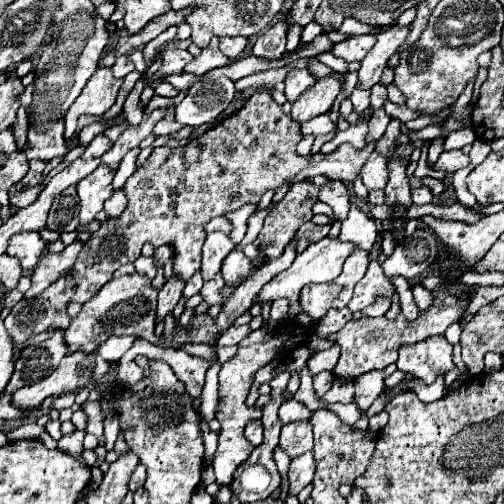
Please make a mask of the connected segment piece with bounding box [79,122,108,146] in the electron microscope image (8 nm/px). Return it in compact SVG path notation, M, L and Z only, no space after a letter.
M105 122L93 123L84 127L79 134L79 145L87 146L97 135L103 133L108 125Z

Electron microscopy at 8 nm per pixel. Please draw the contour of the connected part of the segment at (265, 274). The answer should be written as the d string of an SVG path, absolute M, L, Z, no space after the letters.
M292 240L292 242L284 248L282 256L278 256L278 258L274 258L274 260L268 260L264 266L260 266L260 268L258 268L244 284L240 284L240 286L236 288L236 292L222 304L222 312L220 312L218 318L214 320L216 326L218 326L220 330L228 330L228 326L232 324L232 320L238 318L238 316L242 316L242 314L258 300L258 294L260 294L262 286L268 284L276 274L280 274L280 272L284 272L286 268L290 268L290 264L294 262L296 254L298 254L298 252L296 252L296 240Z

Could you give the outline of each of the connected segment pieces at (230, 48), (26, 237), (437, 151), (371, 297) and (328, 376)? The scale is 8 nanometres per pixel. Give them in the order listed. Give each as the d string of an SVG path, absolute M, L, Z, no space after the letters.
M236 36L236 38L220 38L220 50L228 56L228 58L238 58L242 56L242 52L248 46L248 38Z
M18 232L10 238L6 254L16 256L20 260L22 270L34 270L40 262L40 256L46 248L46 242L40 238L38 232Z
M442 137L437 138L436 140L431 142L427 155L427 162L430 167L433 167L433 165L436 163L441 153L444 151L443 143L444 138Z
M372 260L368 266L366 276L356 284L354 288L354 298L350 300L348 308L352 312L364 310L368 304L372 304L376 298L392 298L394 296L394 286L390 284L390 280L384 276L384 270L380 268L378 260Z
M320 372L320 374L314 376L314 386L316 386L318 396L324 396L330 390L332 380L334 380L334 374L332 372Z

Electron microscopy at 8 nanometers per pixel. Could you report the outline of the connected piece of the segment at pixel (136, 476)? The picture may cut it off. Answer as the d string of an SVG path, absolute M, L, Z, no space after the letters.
M138 464L136 466L136 470L132 472L132 476L130 476L130 484L128 484L128 488L130 488L130 492L136 492L140 486L144 486L144 480L146 480L146 468L142 466L142 464Z

